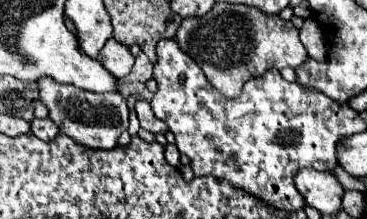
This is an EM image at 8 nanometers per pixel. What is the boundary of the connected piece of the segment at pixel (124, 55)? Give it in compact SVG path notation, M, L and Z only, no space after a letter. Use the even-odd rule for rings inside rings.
M110 39L110 43L106 43L106 47L100 51L98 61L118 79L126 77L134 65L134 55L130 53L130 49L122 43L118 43L116 39Z

